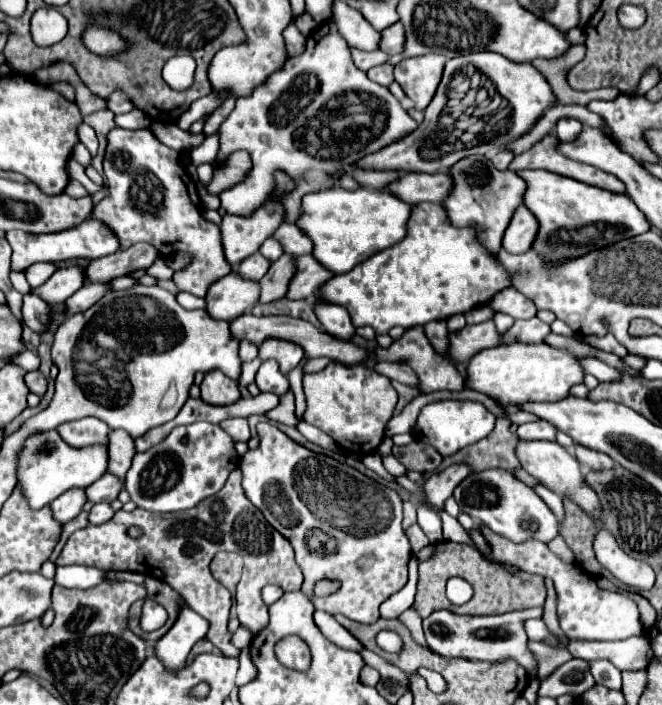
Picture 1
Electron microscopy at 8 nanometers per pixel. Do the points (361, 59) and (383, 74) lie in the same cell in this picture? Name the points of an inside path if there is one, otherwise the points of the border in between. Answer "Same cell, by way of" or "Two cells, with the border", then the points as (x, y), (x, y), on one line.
Two cells, with the border (367, 73), (367, 70), (370, 70), (371, 68), (378, 66), (379, 64), (384, 64), (384, 61), (387, 61), (389, 59)

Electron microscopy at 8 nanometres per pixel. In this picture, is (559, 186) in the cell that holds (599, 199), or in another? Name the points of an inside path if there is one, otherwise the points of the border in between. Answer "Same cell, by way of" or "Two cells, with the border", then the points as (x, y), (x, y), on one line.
Same cell, by way of (579, 200)

